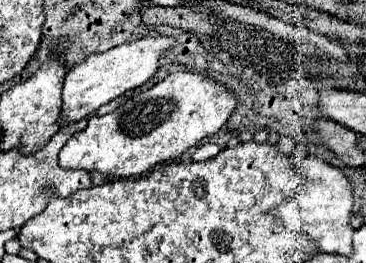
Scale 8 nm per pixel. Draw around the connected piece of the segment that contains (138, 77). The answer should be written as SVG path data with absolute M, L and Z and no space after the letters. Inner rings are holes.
M157 35L149 39L139 39L133 43L123 43L111 51L89 55L83 63L73 65L65 77L63 85L63 115L61 125L67 121L79 121L83 117L89 117L95 113L101 105L109 103L111 99L123 95L129 89L137 89L145 85L159 69L159 61L165 53L169 53L175 47L173 37Z

